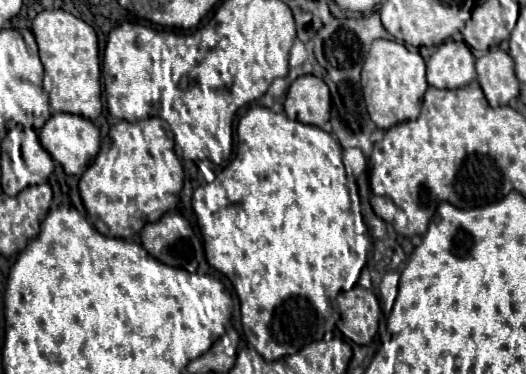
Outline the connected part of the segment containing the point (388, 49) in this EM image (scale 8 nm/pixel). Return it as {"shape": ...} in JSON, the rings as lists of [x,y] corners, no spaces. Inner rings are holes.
{"shape":[[[374,40],[362,68],[362,94],[372,122],[388,130],[394,124],[416,120],[426,92],[426,66],[418,52],[410,52],[406,46],[394,40]]]}

